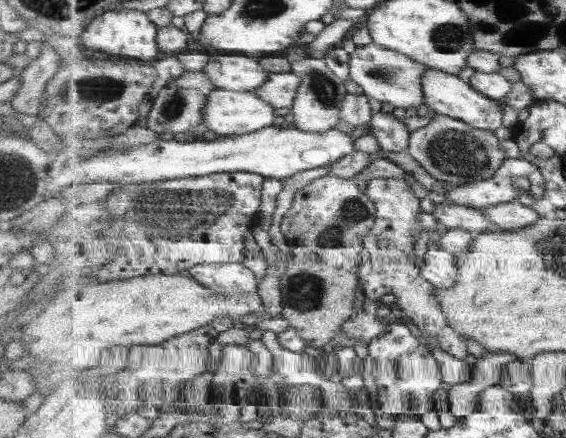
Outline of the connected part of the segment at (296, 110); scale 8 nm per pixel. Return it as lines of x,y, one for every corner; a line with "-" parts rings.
305,56
299,61
292,61
292,72
298,74
301,80
291,113
294,116
294,126
308,132
324,132
334,129
338,124
341,104
348,92
346,84
340,80
328,66
326,60
313,56

